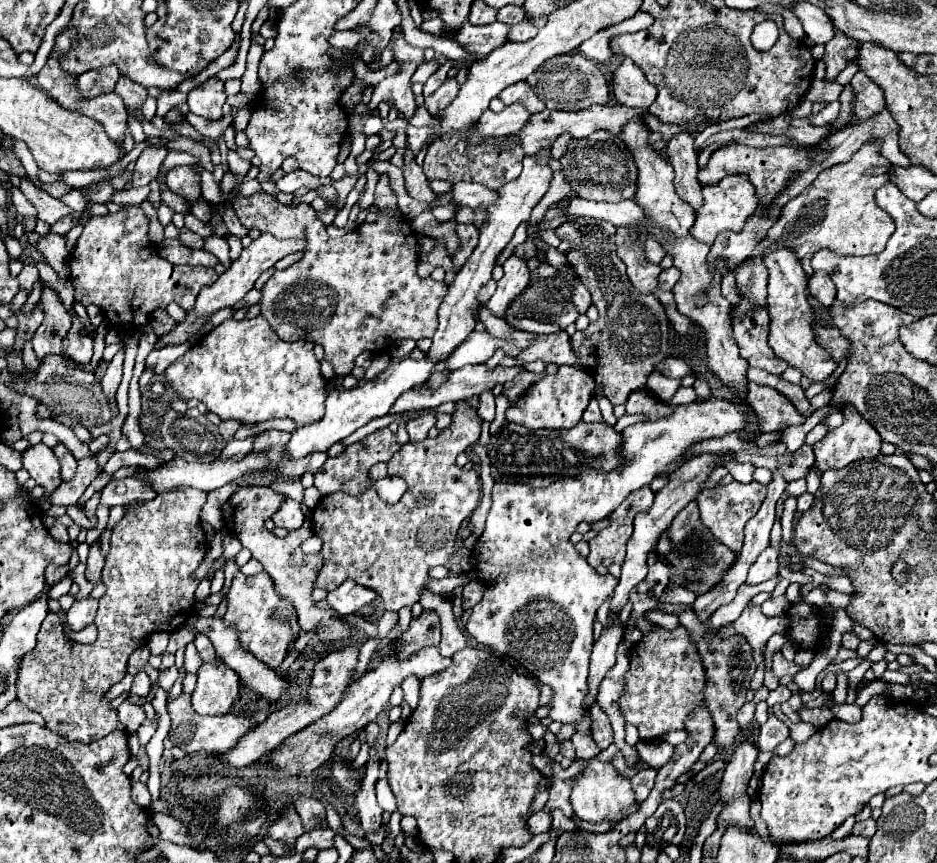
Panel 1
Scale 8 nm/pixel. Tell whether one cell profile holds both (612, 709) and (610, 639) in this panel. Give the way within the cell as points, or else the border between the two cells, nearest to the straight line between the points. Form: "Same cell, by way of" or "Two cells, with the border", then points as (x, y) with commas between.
Two cells, with the border (596, 700), (601, 681), (604, 679), (606, 672), (616, 663), (616, 652), (622, 642)

